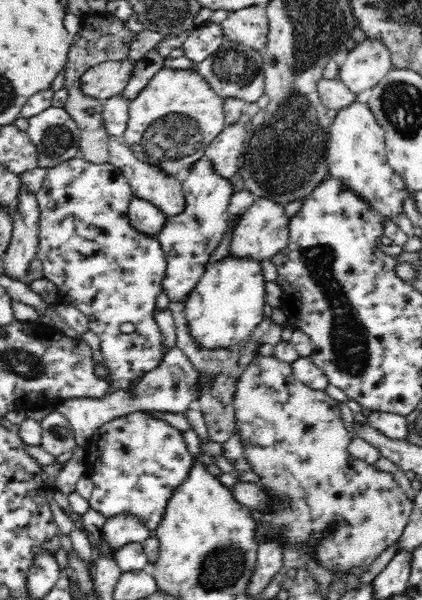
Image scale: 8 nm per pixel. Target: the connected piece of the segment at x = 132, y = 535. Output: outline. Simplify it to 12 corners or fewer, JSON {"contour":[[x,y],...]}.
{"contour":[[131,514],[108,517],[99,533],[115,553],[153,532]]}

